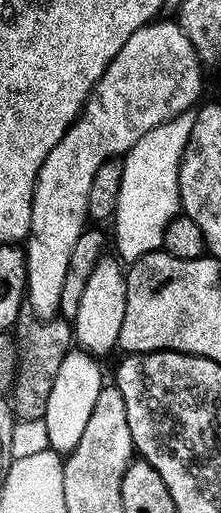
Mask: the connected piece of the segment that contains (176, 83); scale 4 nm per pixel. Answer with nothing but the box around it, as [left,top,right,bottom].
[23,20,203,318]

